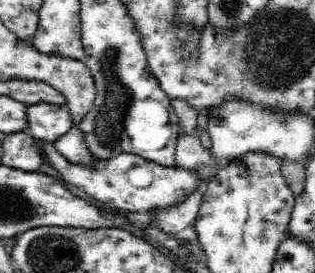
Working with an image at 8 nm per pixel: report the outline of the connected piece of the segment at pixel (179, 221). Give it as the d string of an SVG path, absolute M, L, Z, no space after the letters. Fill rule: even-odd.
M194 190L192 194L184 196L182 203L173 205L168 209L156 209L152 213L155 215L155 226L166 233L180 232L186 226L194 225L198 216L200 206L202 206L203 192Z

